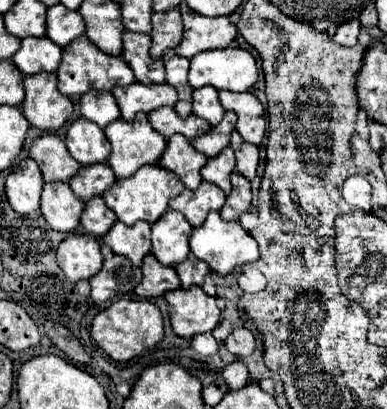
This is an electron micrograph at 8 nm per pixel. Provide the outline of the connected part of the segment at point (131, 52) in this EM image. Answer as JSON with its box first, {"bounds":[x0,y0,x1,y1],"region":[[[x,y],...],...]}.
{"bounds":[123,32,165,86],"region":[[[125,32],[123,36],[123,60],[131,66],[135,80],[151,86],[151,84],[165,84],[165,68],[163,62],[157,62],[149,54],[151,36]]]}

